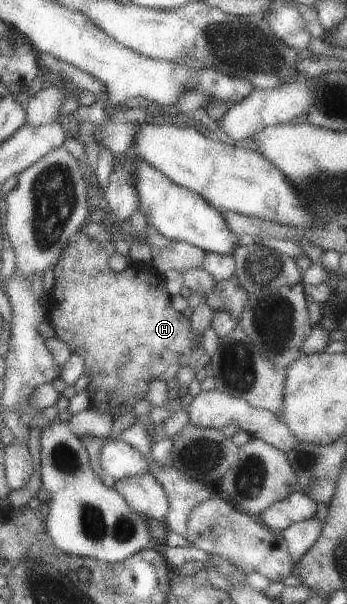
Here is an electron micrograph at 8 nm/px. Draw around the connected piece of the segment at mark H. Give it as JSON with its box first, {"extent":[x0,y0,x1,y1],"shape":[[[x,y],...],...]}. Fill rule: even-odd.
{"extent":[46,230,211,419],"shape":[[[79,230],[70,239],[69,245],[63,251],[60,262],[54,267],[54,271],[50,272],[50,287],[46,306],[48,317],[46,323],[52,328],[56,338],[67,343],[72,353],[82,356],[85,360],[86,374],[91,376],[90,383],[86,388],[90,394],[90,407],[88,409],[110,413],[110,416],[116,419],[122,412],[132,410],[136,403],[146,398],[152,381],[156,381],[156,379],[166,382],[176,381],[176,378],[180,377],[180,373],[177,372],[182,367],[189,367],[195,371],[201,368],[207,370],[211,365],[211,357],[207,355],[202,347],[203,333],[195,332],[193,329],[196,329],[196,327],[192,325],[188,317],[184,317],[184,313],[180,313],[180,309],[176,309],[176,297],[172,297],[172,289],[168,289],[168,277],[165,277],[165,273],[161,273],[156,269],[156,265],[152,263],[130,263],[124,271],[120,271],[120,273],[113,272],[109,267],[109,253],[112,243],[100,241],[98,253],[92,256],[90,255],[90,239],[85,232]]]}

